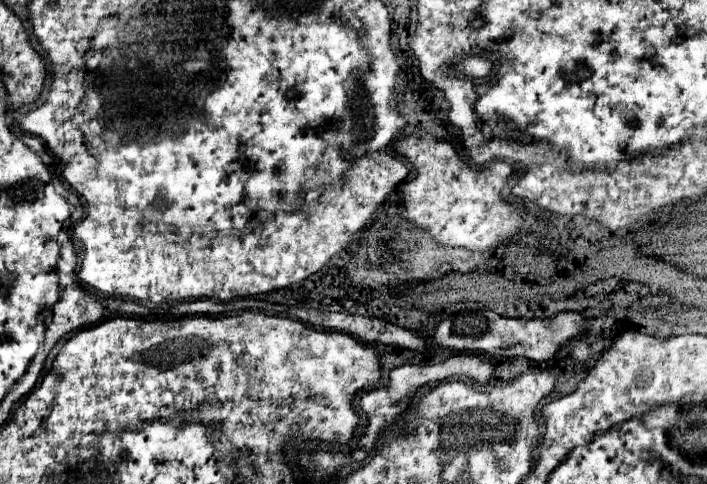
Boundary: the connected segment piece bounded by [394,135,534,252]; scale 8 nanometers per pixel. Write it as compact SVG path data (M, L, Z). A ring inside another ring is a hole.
M401 135L396 140L394 145L394 151L406 156L416 168L418 176L406 184L404 188L404 208L402 208L402 216L412 220L414 224L418 226L424 226L432 232L432 236L444 244L444 246L462 246L462 248L468 248L468 250L478 250L478 252L484 252L492 246L498 244L498 240L506 240L510 238L510 234L516 230L516 228L524 228L524 226L530 226L530 232L532 232L532 226L534 226L534 218L532 216L526 216L524 218L524 212L522 212L522 206L518 204L506 204L502 198L500 198L500 190L504 188L506 184L506 178L510 176L512 168L504 162L496 164L496 168L486 168L482 172L476 172L472 168L468 168L464 162L458 160L454 148L448 144L448 142L440 142L432 136L406 136Z

